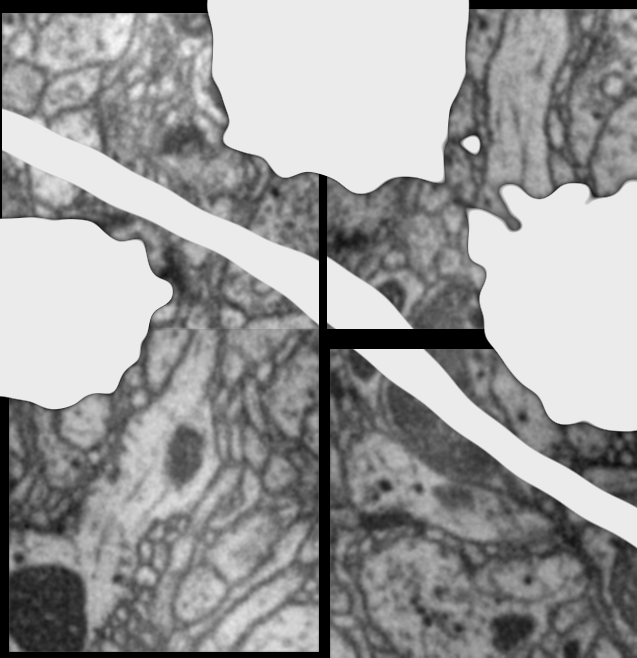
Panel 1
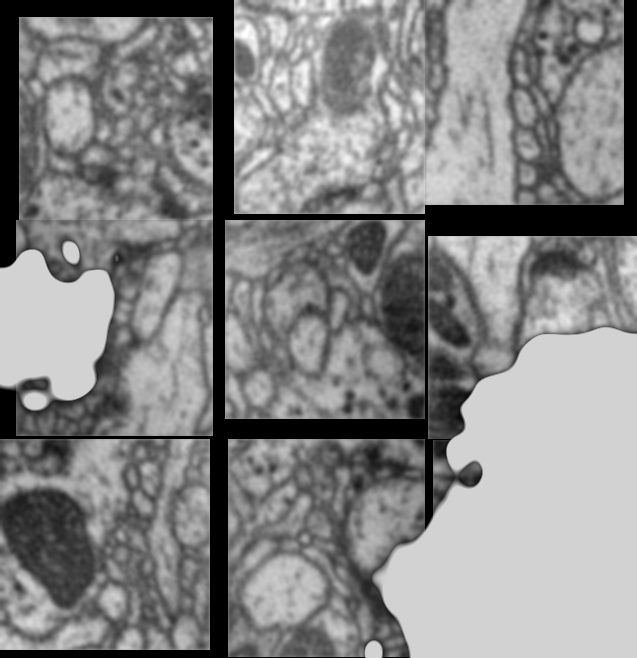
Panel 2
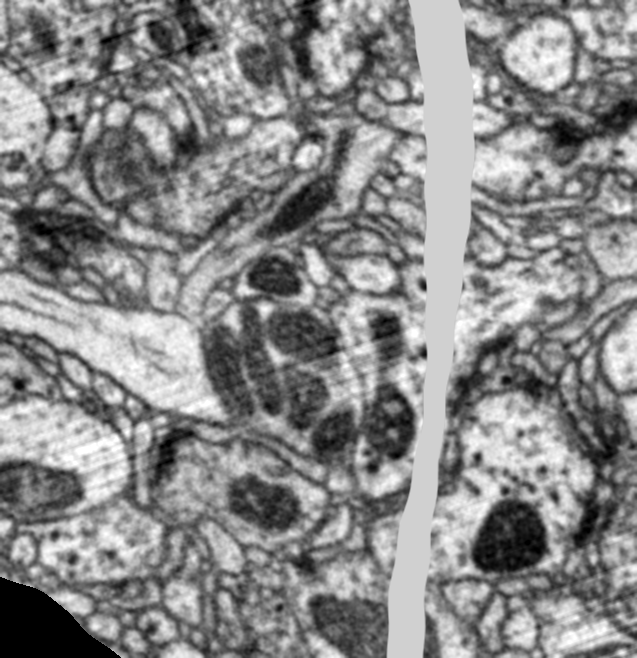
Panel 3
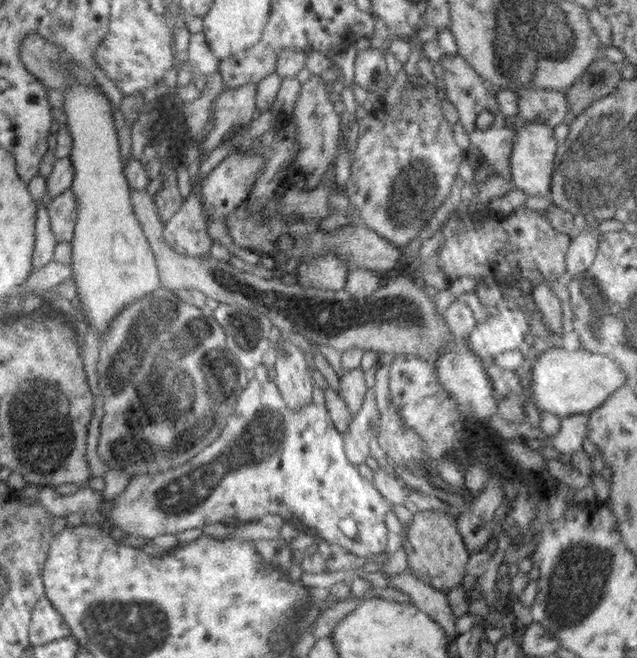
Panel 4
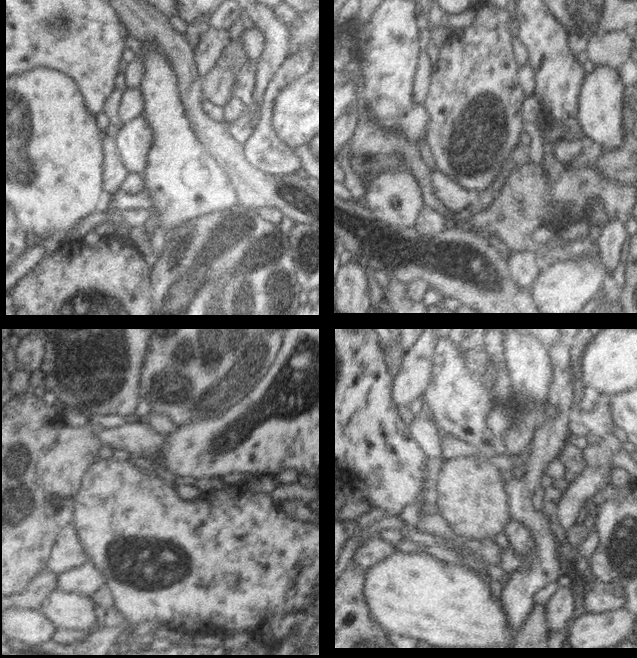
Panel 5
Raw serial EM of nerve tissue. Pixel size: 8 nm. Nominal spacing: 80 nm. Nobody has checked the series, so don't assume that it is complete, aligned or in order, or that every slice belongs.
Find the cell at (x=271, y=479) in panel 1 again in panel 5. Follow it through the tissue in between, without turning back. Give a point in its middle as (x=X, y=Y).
(x=413, y=377)

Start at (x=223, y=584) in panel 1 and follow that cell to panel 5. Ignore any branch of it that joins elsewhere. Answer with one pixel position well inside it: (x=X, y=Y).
(x=471, y=498)

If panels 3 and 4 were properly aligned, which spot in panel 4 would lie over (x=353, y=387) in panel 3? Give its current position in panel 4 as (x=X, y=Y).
(x=198, y=442)

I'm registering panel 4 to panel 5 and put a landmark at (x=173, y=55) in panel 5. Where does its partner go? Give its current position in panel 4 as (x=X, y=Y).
(x=111, y=120)

